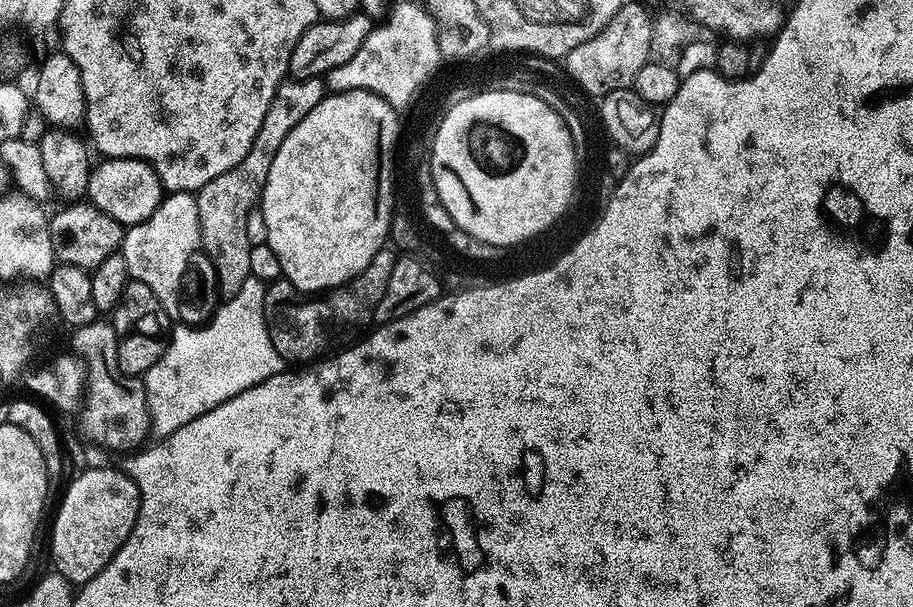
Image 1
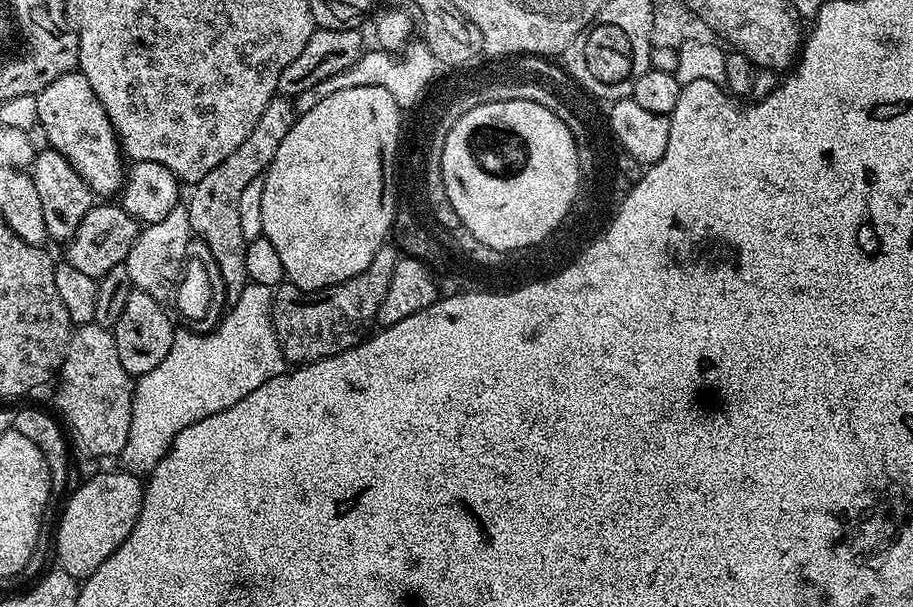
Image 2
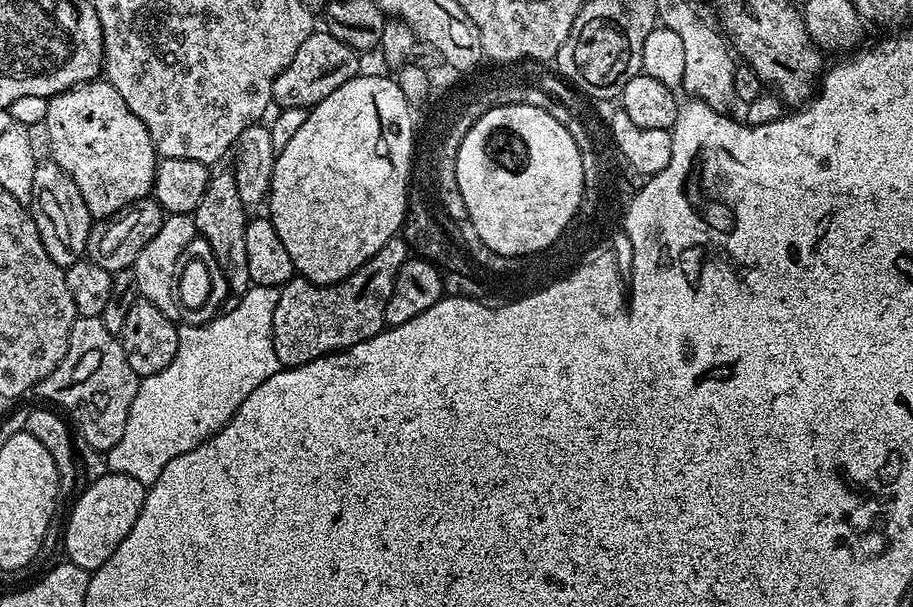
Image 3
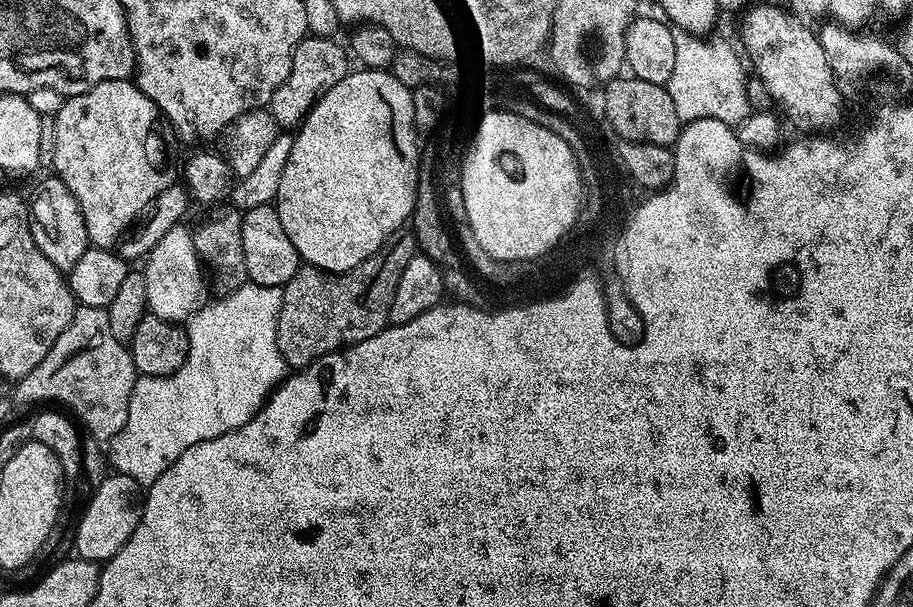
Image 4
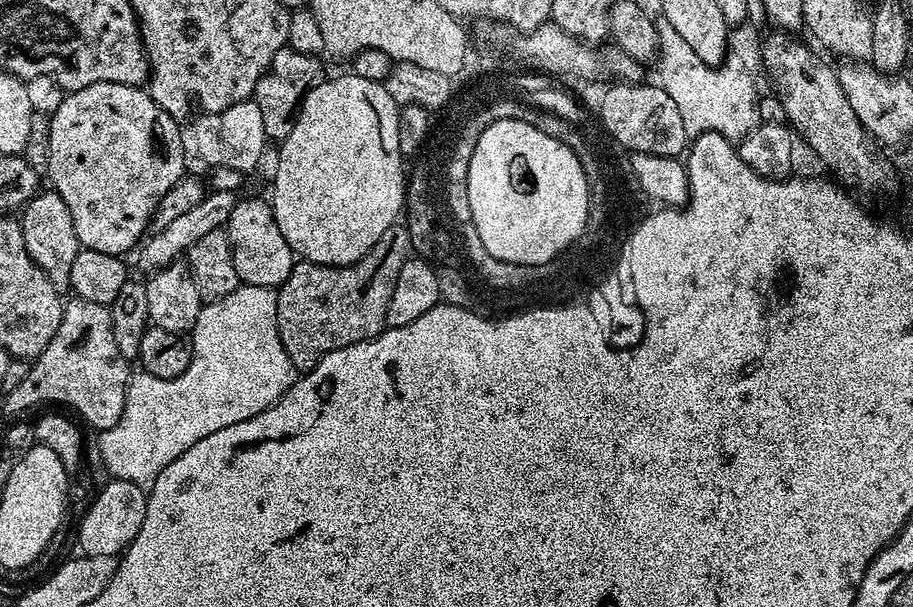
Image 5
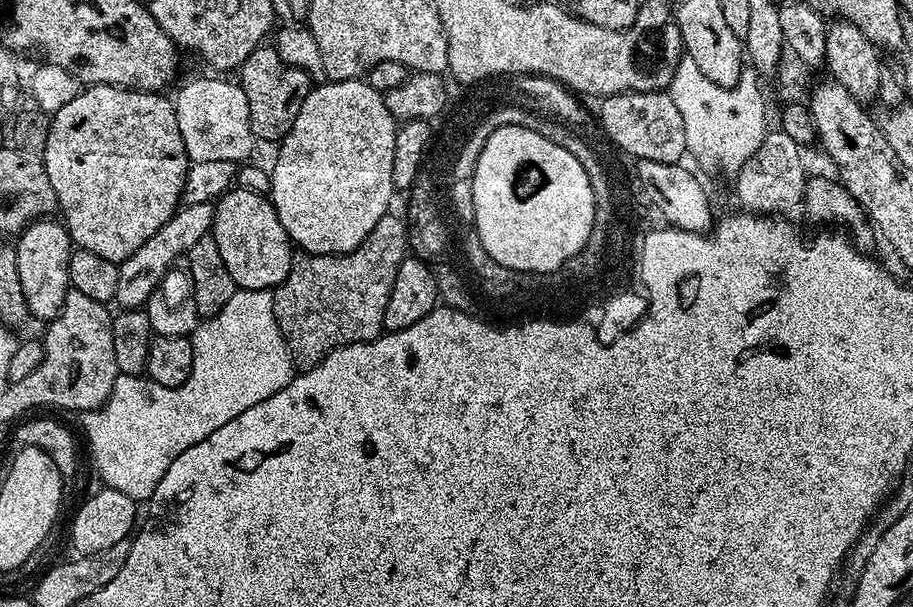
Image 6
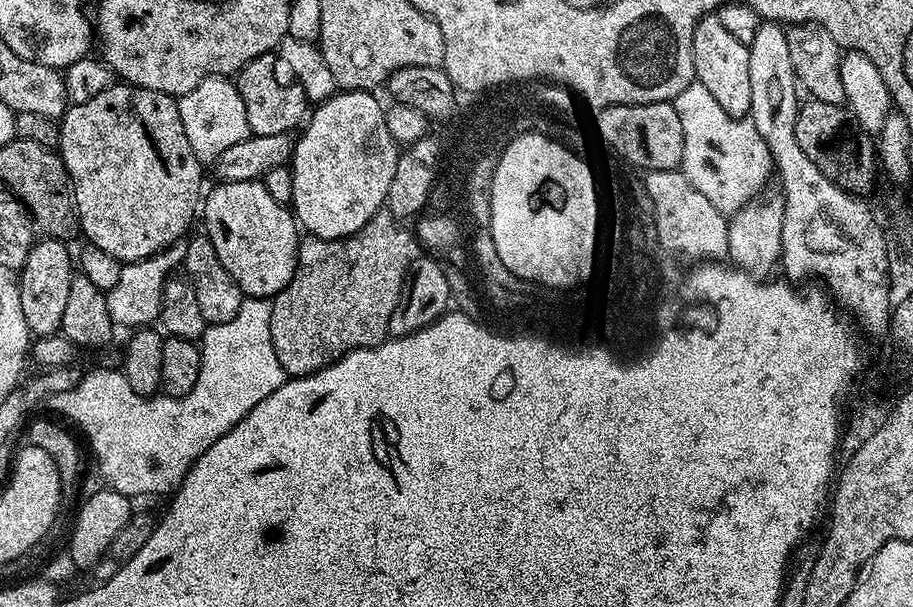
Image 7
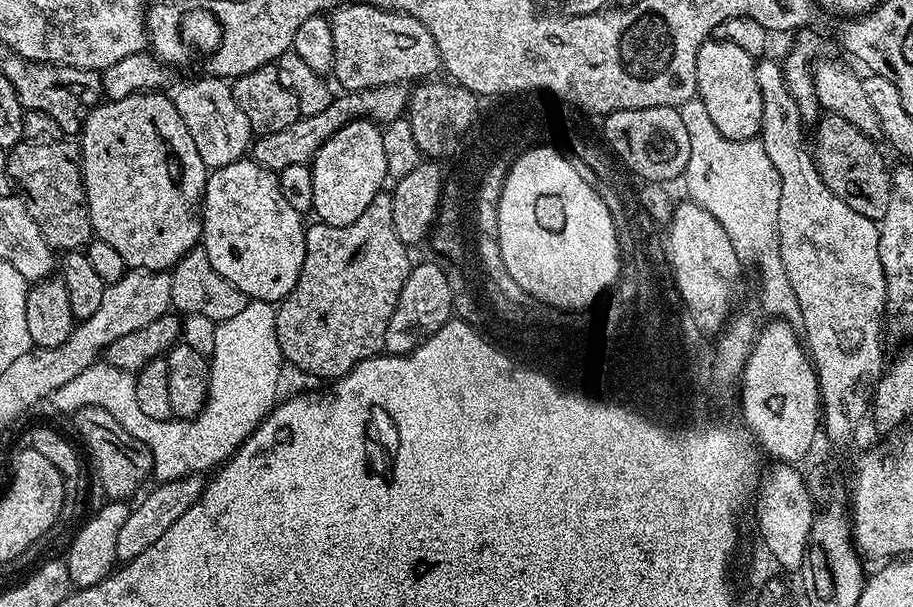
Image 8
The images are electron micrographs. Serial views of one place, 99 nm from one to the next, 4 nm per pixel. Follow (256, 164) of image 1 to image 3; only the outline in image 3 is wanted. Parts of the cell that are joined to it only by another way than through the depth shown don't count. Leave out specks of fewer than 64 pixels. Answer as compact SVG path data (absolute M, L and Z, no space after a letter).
M213 171L209 185L202 195L194 213L196 231L206 242L210 242L210 250L214 250L214 258L218 258L218 266L222 266L222 274L228 283L228 291L232 294L243 294L253 287L250 278L250 262L246 262L246 226L250 216L242 206L242 198L238 198L238 186L234 186L231 171Z

